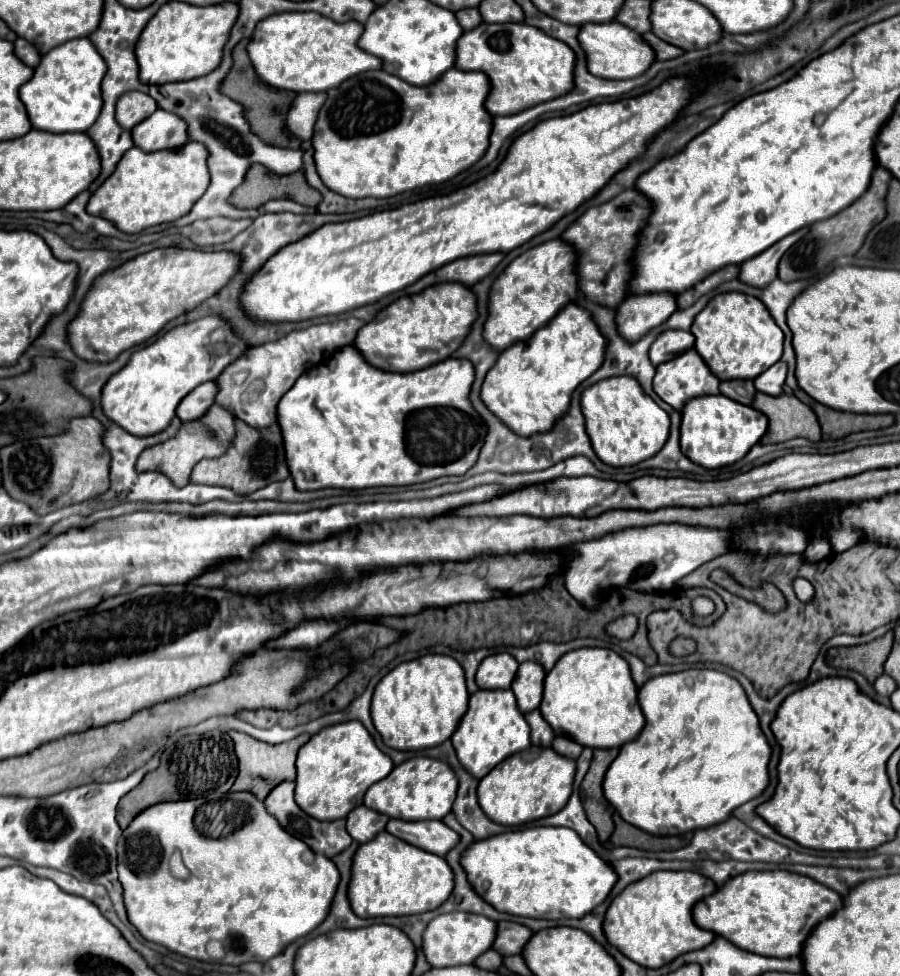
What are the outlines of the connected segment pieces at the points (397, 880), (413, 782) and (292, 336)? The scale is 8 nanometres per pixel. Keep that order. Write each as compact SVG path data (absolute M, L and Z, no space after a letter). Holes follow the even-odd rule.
M386 830L374 840L360 844L352 860L352 878L348 884L350 908L360 918L422 914L436 908L450 896L450 868L442 856L434 856L404 840L390 836Z
M414 756L394 766L394 770L380 782L374 782L374 786L370 786L364 794L364 804L390 818L442 820L454 804L456 790L458 778L454 776L454 770L446 762L428 756Z
M346 318L346 320L336 320L328 324L316 324L304 330L290 332L288 336L276 340L276 342L266 342L262 346L254 346L248 350L246 356L240 356L226 372L222 372L222 378L216 382L220 384L218 400L216 404L224 406L226 410L234 412L236 418L246 420L246 424L254 428L266 428L276 422L276 406L280 398L292 388L292 384L314 364L322 364L330 354L334 354L338 348L350 346L358 334L358 330L364 326L364 320L358 318ZM236 372L248 372L248 378L242 384L236 384L232 376Z

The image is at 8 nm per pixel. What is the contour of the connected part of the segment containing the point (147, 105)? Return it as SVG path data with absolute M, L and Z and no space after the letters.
M126 92L116 102L116 122L124 130L132 130L146 116L150 116L158 106L148 94L142 92Z

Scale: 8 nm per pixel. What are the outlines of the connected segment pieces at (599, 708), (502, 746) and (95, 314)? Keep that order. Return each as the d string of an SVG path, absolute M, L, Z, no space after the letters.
M578 648L566 652L544 678L544 696L538 710L556 736L570 736L590 748L622 746L634 740L646 724L630 668L626 660L608 648Z
M476 690L470 696L466 714L452 734L452 746L460 764L478 780L484 778L504 758L526 750L530 746L530 728L524 720L524 714L516 706L512 690Z
M170 246L140 254L124 262L120 268L110 270L100 278L96 278L92 290L88 292L82 304L78 318L68 326L70 346L84 360L98 360L98 362L114 360L114 356L122 354L124 350L130 350L156 336L170 320L194 310L204 300L218 294L240 272L240 266L242 266L242 256L238 252L226 252L226 250L202 252L202 250L184 250Z

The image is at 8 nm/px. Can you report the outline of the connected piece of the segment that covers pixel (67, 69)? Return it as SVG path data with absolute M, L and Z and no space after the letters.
M88 38L64 42L46 52L34 68L32 78L20 88L20 100L30 110L32 128L50 132L86 132L102 108L100 82L106 74L106 64Z

